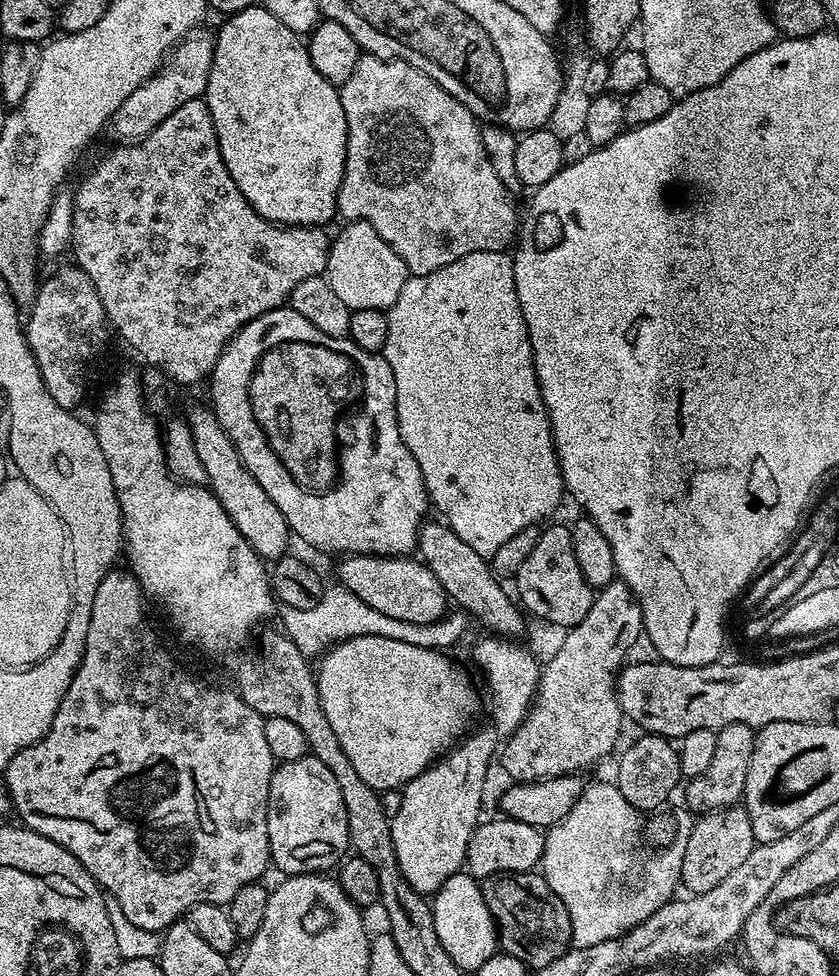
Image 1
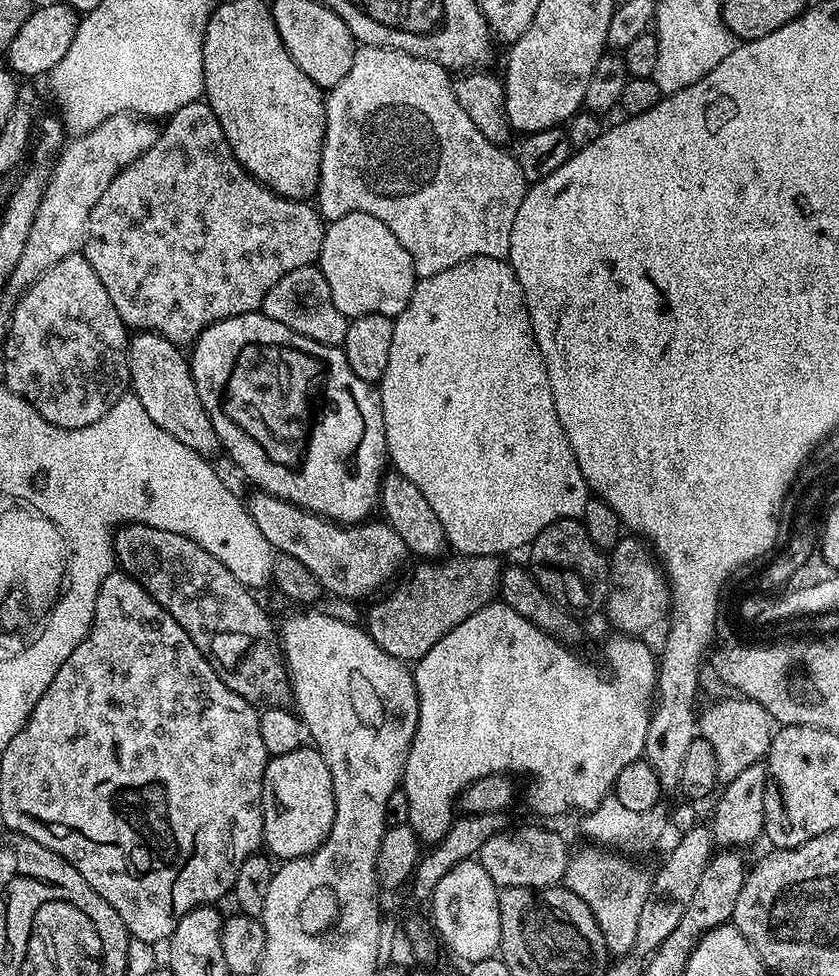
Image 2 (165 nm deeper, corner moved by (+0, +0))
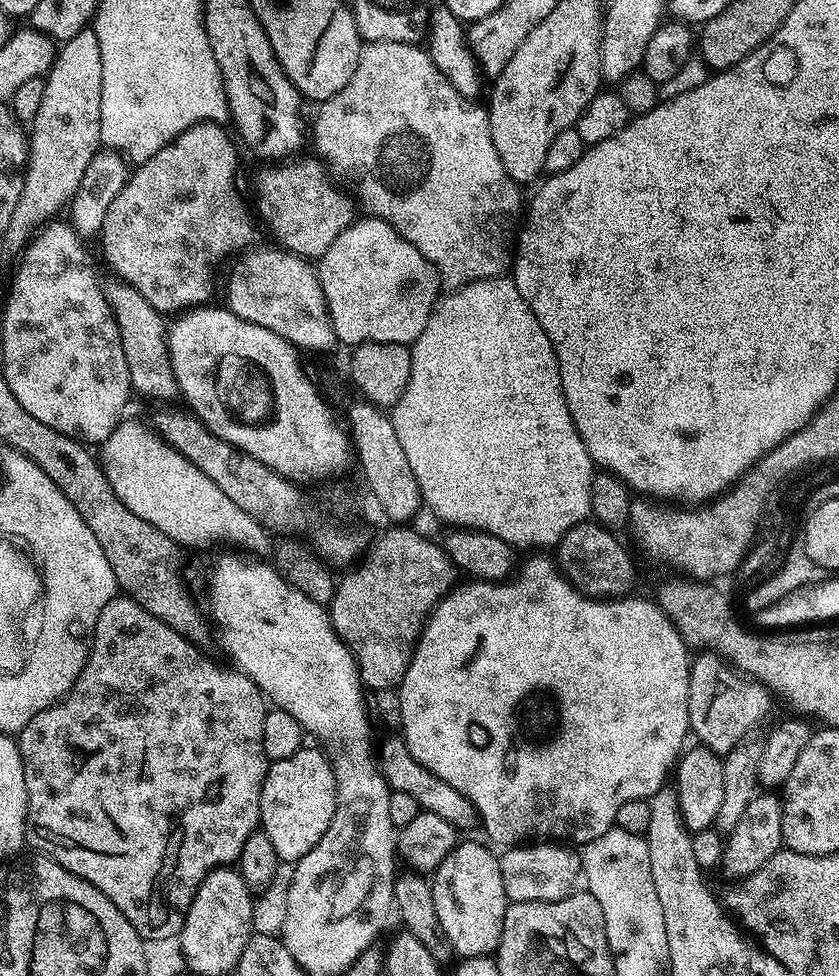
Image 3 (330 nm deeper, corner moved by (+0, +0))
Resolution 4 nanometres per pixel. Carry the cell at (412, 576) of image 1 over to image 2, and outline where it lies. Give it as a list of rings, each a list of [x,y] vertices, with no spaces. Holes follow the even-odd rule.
[[[263,490],[255,494],[257,496],[247,501],[246,507],[254,522],[258,522],[258,530],[262,530],[266,542],[270,542],[276,552],[298,558],[298,562],[304,563],[310,574],[318,578],[325,593],[333,597],[353,602],[361,602],[367,596],[375,597],[379,588],[386,587],[399,574],[404,559],[409,559],[406,542],[402,542],[386,522],[345,526],[325,520],[307,508],[289,504]]]

